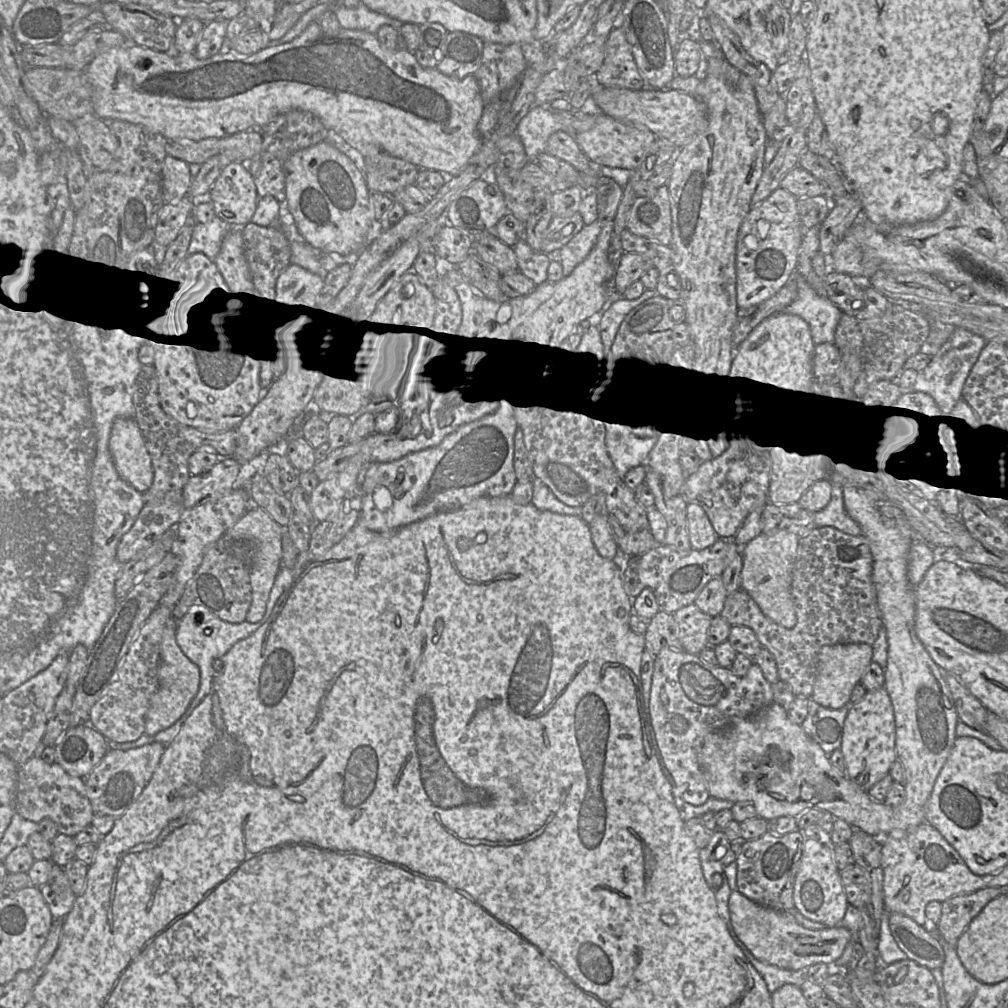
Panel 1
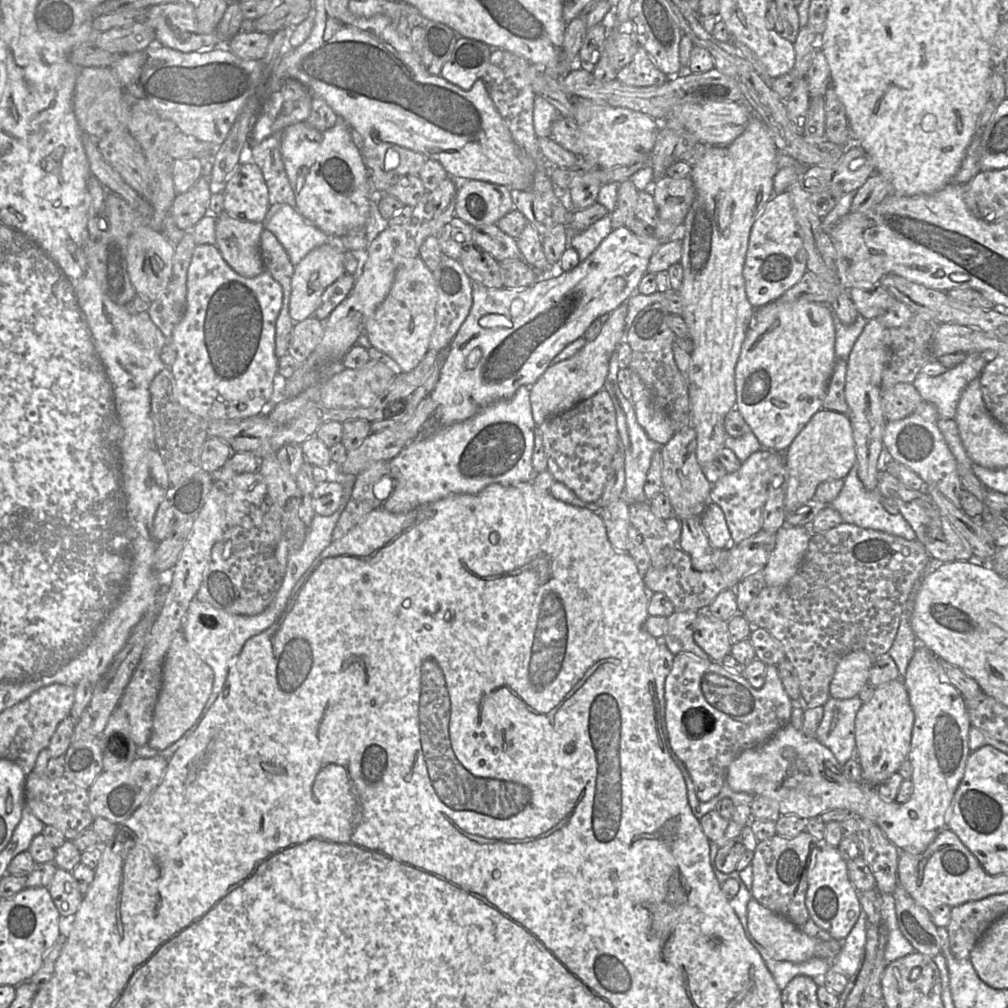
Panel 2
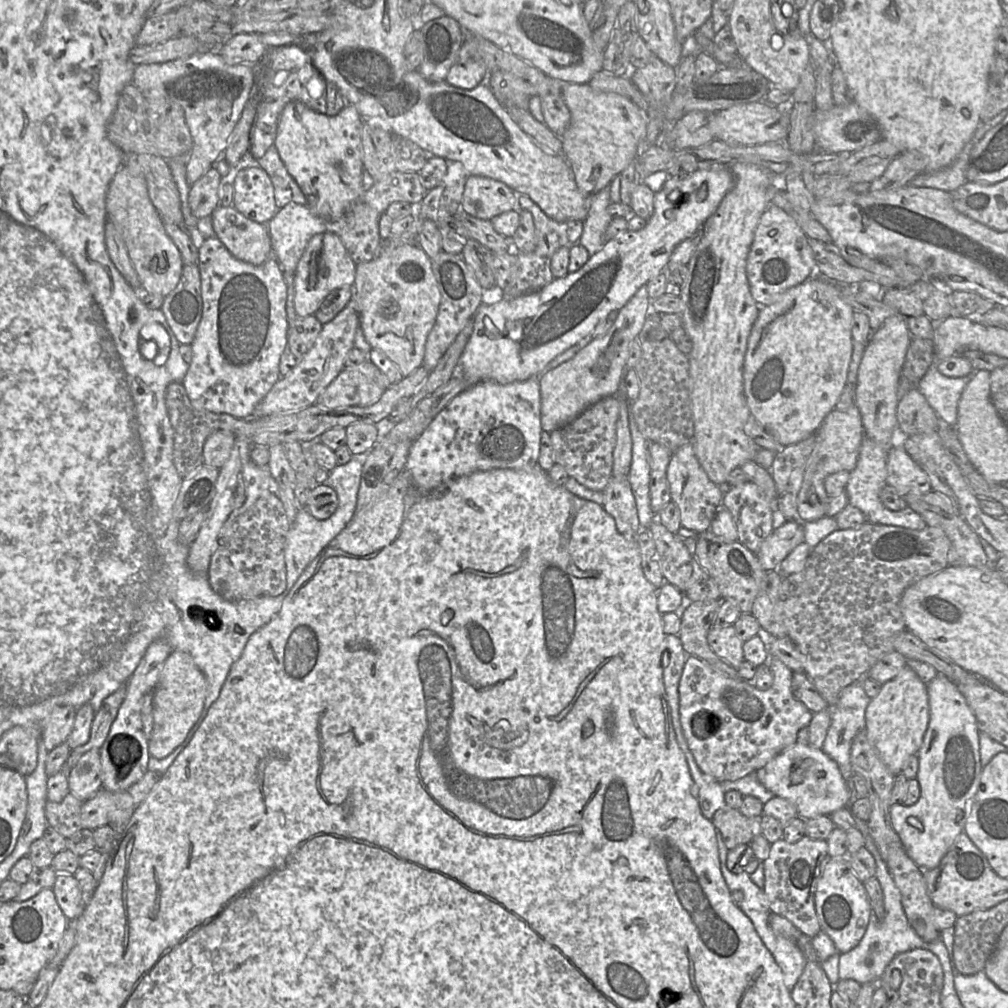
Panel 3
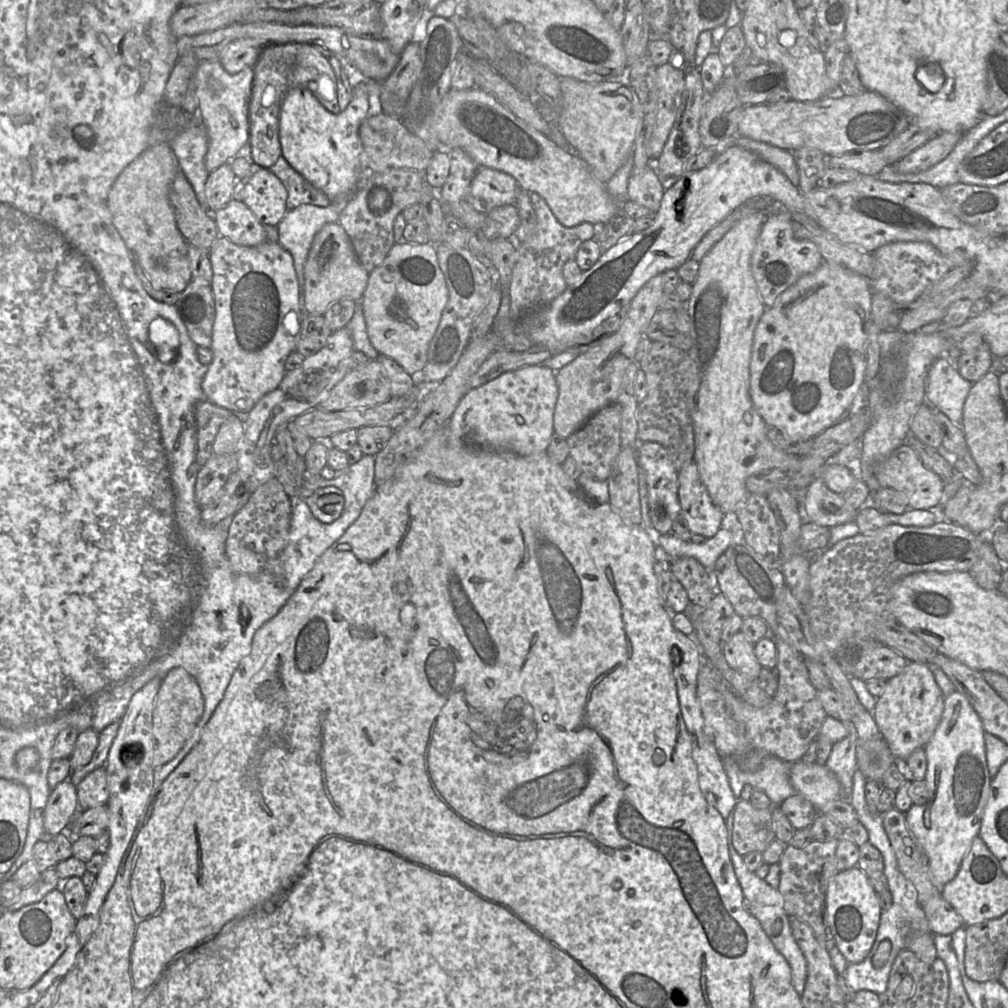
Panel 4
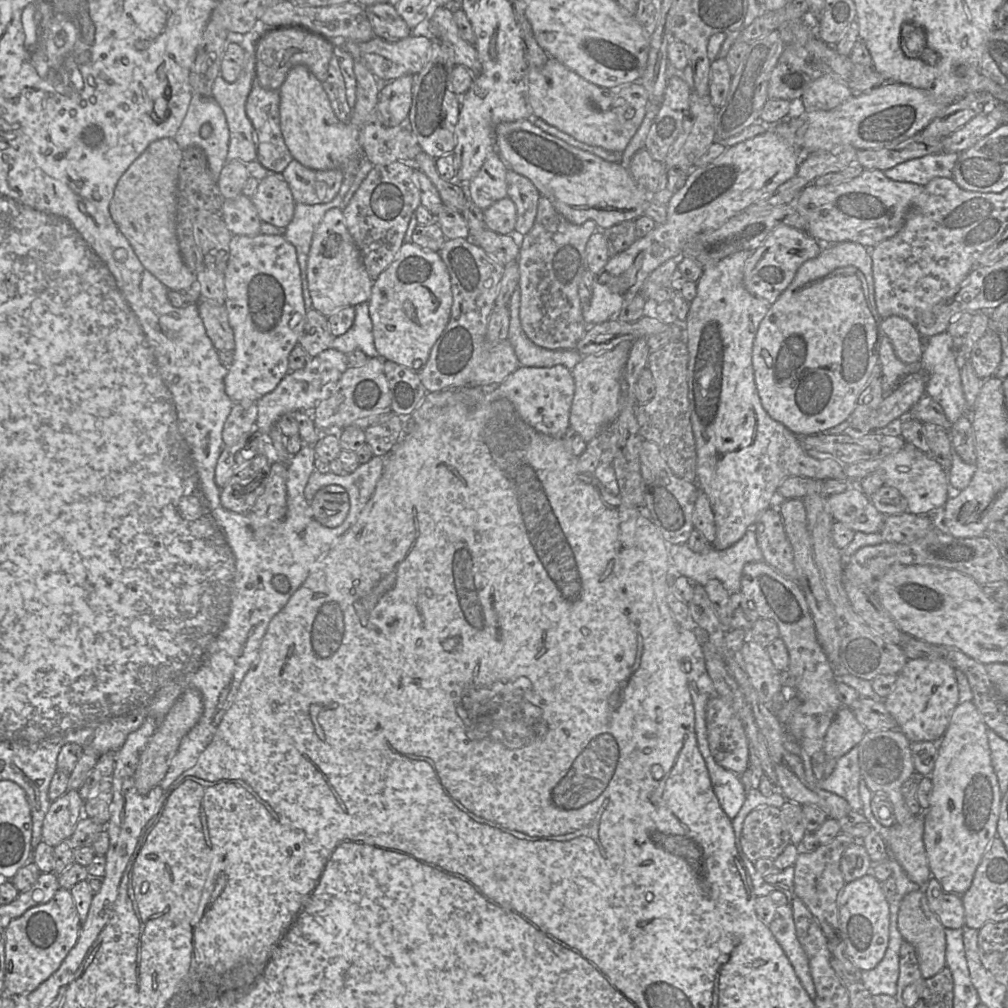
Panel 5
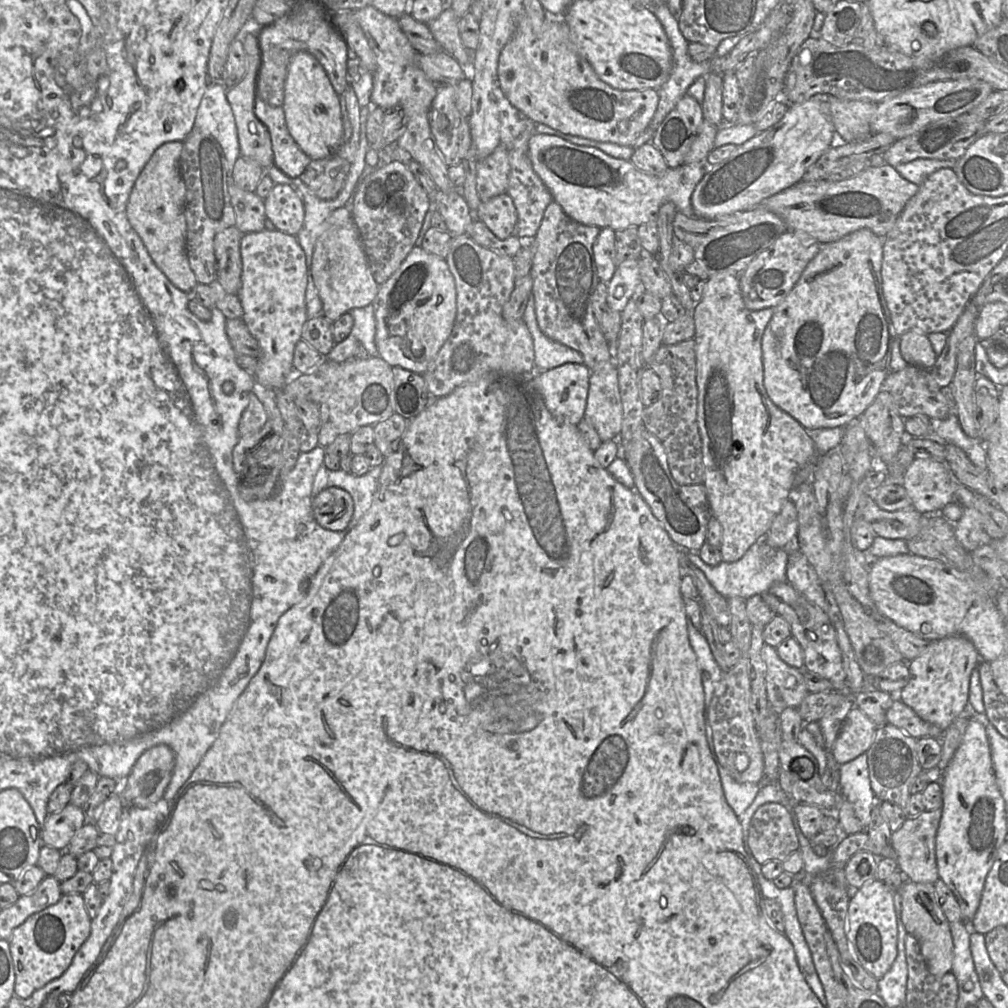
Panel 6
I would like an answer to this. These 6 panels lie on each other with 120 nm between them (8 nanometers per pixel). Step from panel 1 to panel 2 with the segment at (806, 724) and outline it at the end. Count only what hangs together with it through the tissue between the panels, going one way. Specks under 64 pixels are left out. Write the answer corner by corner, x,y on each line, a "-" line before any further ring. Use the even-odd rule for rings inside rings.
857,695
853,698
844,700
829,698
822,706
824,714
817,728
815,738
820,744
833,753
838,763
842,766
849,759
855,757
855,718
863,704
864,703

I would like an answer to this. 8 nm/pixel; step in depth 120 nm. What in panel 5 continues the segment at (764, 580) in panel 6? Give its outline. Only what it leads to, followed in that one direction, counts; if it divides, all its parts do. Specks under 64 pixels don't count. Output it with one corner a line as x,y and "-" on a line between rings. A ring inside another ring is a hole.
749,528
738,542
725,550
711,548
706,553
697,553
692,551
687,544
670,544
669,556
674,577
684,576
692,583
699,583
703,586
708,580
717,579
730,594
740,592
742,570
747,563
764,561
753,528

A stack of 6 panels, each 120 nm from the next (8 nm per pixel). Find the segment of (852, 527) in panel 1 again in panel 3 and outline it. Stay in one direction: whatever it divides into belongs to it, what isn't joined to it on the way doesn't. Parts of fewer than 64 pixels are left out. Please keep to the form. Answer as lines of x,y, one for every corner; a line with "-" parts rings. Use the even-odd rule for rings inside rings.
864,435
857,464
851,471
845,488
849,505
860,509
865,515
867,523
900,526
911,530
925,529
926,522
911,508
906,507
900,511
891,511
882,504
880,493
886,486
887,460
888,451

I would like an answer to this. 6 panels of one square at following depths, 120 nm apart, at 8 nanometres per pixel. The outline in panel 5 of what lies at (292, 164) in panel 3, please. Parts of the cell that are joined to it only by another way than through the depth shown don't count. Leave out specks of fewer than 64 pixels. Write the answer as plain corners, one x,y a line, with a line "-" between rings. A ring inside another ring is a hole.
355,61
354,73
357,82
356,103
348,122
341,122
335,115
329,98
315,75
304,65
294,66
287,74
280,92
280,128
287,148
294,160
313,170
341,169
343,173
357,173
364,159
361,132
368,116
376,111
379,88
382,83
362,62

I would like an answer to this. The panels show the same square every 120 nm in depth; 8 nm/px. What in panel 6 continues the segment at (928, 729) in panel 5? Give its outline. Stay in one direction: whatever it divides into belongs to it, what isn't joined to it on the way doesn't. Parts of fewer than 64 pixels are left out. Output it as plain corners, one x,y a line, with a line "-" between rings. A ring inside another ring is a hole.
951,635
931,641
925,650
908,662
909,680
906,686
894,695
923,720
945,731
958,717
968,711
969,685
973,670
985,661
979,656
974,644
964,636

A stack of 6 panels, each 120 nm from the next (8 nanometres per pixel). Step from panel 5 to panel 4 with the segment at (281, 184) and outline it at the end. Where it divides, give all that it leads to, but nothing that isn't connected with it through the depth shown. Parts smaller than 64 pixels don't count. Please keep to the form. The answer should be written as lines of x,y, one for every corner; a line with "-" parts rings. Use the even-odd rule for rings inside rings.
256,168
245,180
243,202
263,225
277,226
288,211
288,193
268,168

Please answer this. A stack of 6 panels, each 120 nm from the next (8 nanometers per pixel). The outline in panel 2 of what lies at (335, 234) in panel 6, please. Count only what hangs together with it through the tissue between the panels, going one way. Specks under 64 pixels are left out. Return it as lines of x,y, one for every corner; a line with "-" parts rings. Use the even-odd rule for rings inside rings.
324,244
310,251
294,266
289,299
289,315
294,323
313,316
325,289
346,273
344,266
345,252
345,249

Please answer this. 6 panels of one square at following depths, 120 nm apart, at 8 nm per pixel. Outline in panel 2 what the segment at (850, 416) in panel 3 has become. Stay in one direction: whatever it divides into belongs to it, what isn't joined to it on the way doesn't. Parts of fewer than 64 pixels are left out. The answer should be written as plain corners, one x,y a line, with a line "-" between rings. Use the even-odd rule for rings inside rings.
821,409
817,411
789,448
784,451
789,471
785,498
786,514
812,500
819,484
832,479
844,479
856,461
853,429
848,414

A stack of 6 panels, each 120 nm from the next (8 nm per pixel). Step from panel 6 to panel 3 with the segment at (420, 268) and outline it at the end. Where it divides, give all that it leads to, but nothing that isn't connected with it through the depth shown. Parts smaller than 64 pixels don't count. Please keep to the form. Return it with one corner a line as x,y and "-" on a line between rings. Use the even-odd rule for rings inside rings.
417,243
384,249
374,260
356,265
353,288
367,342
393,361
403,377
411,375
423,365
426,341
441,301
432,260

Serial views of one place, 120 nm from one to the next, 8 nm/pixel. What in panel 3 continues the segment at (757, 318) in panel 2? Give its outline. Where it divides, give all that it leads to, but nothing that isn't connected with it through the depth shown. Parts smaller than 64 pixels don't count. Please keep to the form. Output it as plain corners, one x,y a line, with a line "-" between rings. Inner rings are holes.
812,277
807,281
788,289
773,304
759,312
750,333
743,366
744,394
751,415
784,446
791,446
816,433
825,417
835,406
847,384
849,365
854,351
852,337
853,316
855,309
842,298
840,285
828,282
824,277

